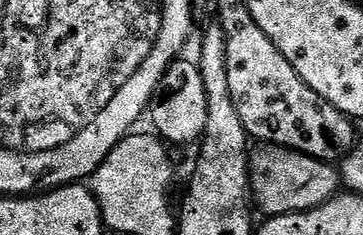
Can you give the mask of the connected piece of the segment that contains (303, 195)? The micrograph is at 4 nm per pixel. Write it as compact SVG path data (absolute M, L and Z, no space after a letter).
M263 145L249 159L249 187L253 192L253 203L264 211L264 216L296 215L298 211L312 211L323 203L334 199L341 191L341 175L330 163L309 157L287 147Z

